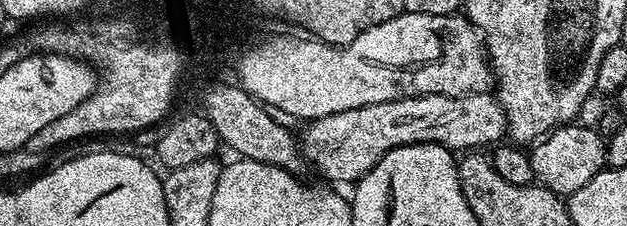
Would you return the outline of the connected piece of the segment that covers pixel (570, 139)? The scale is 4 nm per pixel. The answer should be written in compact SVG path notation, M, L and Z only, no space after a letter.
M570 123L553 130L548 137L536 142L529 153L534 178L561 197L579 190L606 166L606 138L596 128L577 124Z

